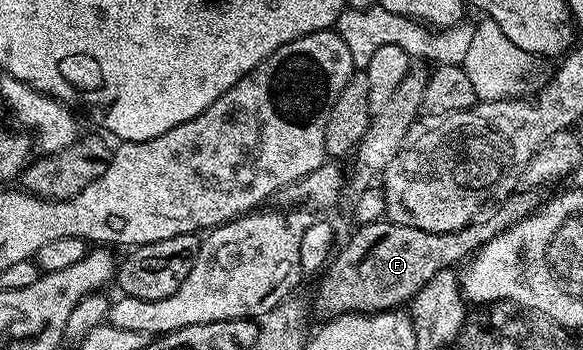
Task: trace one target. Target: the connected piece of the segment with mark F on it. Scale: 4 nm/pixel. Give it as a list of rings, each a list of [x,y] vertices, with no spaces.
[[[529,185],[524,189],[514,191],[484,217],[451,233],[427,233],[388,221],[360,224],[324,268],[313,303],[311,299],[312,310],[314,307],[322,315],[320,318],[328,321],[335,315],[374,315],[376,311],[390,311],[408,304],[440,271],[454,268],[455,263],[462,264],[487,241],[542,206],[540,186]]]

